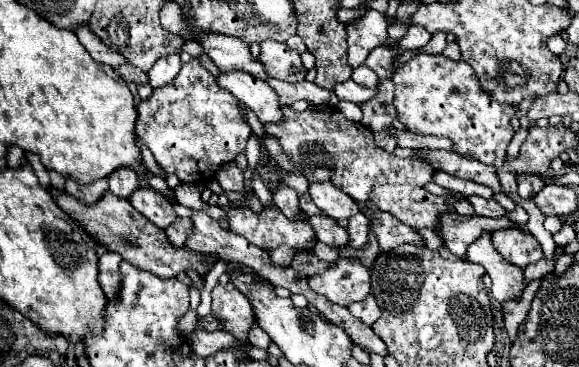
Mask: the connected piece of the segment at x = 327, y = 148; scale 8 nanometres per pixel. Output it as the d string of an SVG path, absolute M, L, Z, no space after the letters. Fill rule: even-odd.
M282 106L282 120L266 124L266 134L274 136L284 154L296 164L298 172L310 182L332 182L336 188L344 190L356 202L366 202L378 184L414 184L424 186L432 180L434 170L420 164L414 158L396 158L374 144L372 130L358 122L346 120L336 106L311 106L298 112L290 106Z

